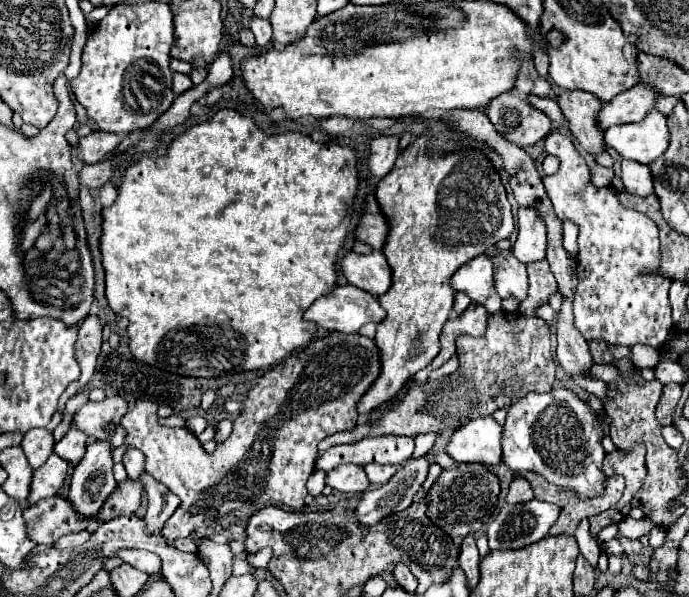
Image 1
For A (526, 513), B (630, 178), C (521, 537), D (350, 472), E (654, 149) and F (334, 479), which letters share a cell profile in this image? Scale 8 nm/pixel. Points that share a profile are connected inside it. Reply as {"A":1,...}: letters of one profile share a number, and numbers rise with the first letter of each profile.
{"A":1,"B":2,"C":1,"D":3,"E":4,"F":3}

